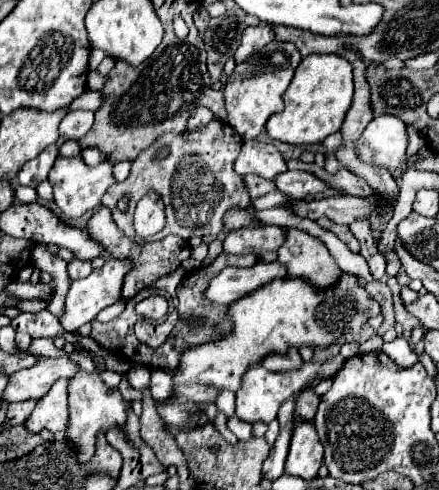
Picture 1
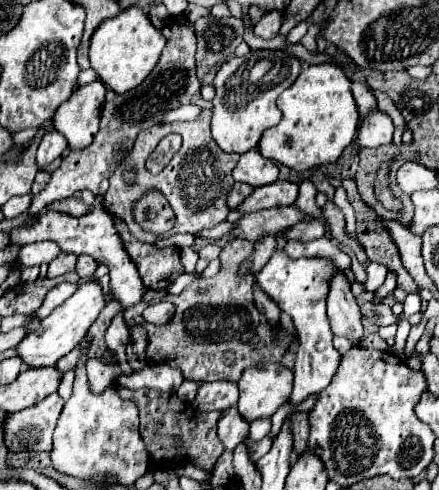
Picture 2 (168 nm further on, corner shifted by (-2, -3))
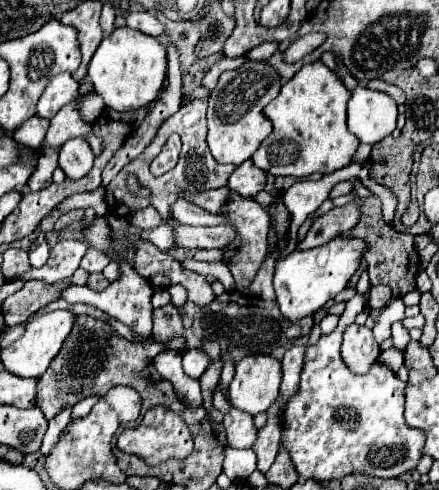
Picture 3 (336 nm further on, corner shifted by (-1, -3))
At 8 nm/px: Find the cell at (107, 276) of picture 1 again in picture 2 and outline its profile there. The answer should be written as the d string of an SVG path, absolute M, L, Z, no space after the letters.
M95 282L89 284L81 284L79 290L67 298L61 306L57 306L47 318L41 320L39 328L35 332L31 332L19 346L17 346L17 356L23 360L23 364L27 364L29 368L43 368L43 366L55 366L55 362L69 354L87 334L89 326L95 322L97 314L101 312L101 308L105 306L105 298L101 292L101 286Z

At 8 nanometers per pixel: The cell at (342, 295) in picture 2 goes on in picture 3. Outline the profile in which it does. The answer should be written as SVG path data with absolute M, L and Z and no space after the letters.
M358 324L346 326L342 340L342 358L346 366L350 366L350 370L356 370L356 374L364 374L370 368L370 362L376 362L378 356L380 348L370 328Z

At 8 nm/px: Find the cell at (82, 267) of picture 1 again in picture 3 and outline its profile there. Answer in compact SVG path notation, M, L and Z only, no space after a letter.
M90 248L90 250L84 254L80 268L84 268L86 272L102 272L102 270L108 266L108 262L110 262L110 258L108 258L106 254L100 254L98 250L92 250L92 248Z

